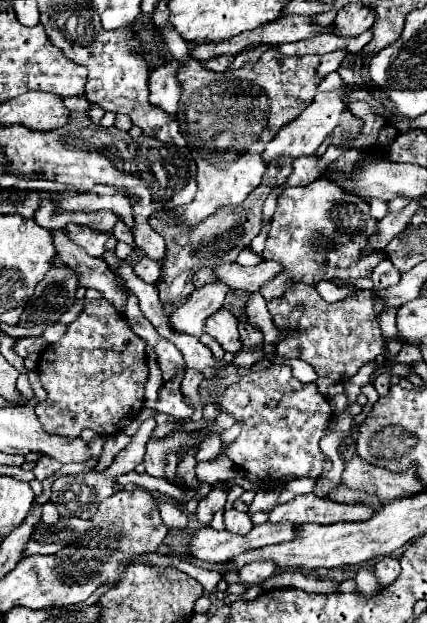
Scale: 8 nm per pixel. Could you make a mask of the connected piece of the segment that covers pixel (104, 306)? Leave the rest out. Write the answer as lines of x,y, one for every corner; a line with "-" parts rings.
103,298
85,300
85,310
67,328
65,336
47,346
37,364
37,374
49,398
37,404
35,412
45,432
75,440
81,430
91,428
101,436
121,432
145,400
147,342
131,332
125,318

